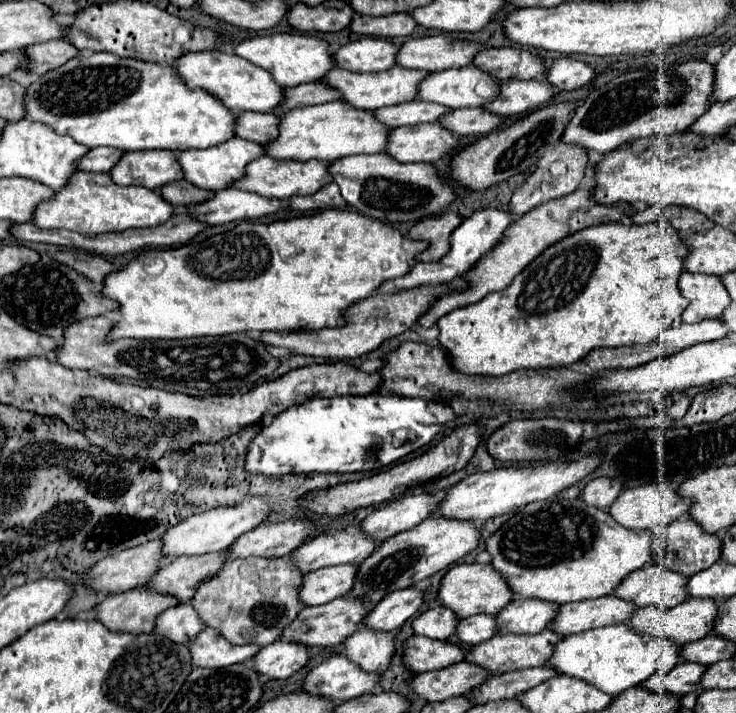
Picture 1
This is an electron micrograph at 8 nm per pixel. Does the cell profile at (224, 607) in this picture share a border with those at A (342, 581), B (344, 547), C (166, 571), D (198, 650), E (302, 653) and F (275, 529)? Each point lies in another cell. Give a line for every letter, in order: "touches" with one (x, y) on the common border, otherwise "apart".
A: touches (298, 590)
B: touches (294, 566)
C: touches (206, 580)
D: touches (229, 641)
E: touches (269, 644)
F: touches (257, 556)

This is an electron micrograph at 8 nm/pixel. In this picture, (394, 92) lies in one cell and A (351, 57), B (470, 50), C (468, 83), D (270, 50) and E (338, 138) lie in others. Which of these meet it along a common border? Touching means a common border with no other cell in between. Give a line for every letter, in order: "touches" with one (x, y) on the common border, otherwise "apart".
A: touches (361, 72)
B: touches (412, 68)
C: touches (417, 84)
D: touches (325, 73)
E: touches (354, 106)

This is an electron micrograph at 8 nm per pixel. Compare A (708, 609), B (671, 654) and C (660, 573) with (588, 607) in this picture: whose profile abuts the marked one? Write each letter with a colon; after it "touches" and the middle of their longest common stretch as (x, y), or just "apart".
A: touches (631, 614)
B: touches (594, 628)
C: touches (624, 600)

